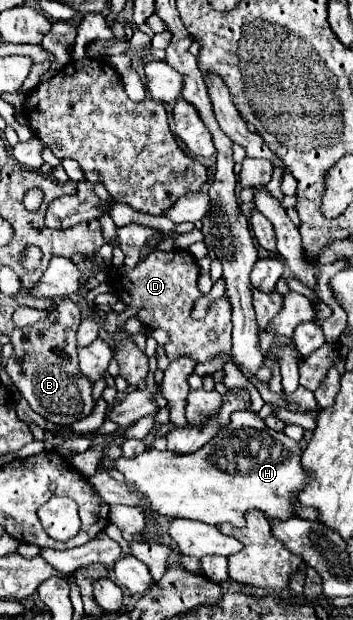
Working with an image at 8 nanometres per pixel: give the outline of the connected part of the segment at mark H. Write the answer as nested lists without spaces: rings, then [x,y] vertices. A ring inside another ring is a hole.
[[[237,411],[215,439],[191,455],[151,447],[133,459],[125,459],[123,455],[119,459],[103,459],[87,481],[107,505],[141,507],[145,501],[147,511],[153,515],[243,527],[247,509],[261,509],[267,517],[277,519],[293,515],[291,495],[305,487],[307,475],[301,467],[301,447],[297,441],[285,433],[271,431],[257,413]],[[109,469],[119,471],[123,481],[115,481]]]

